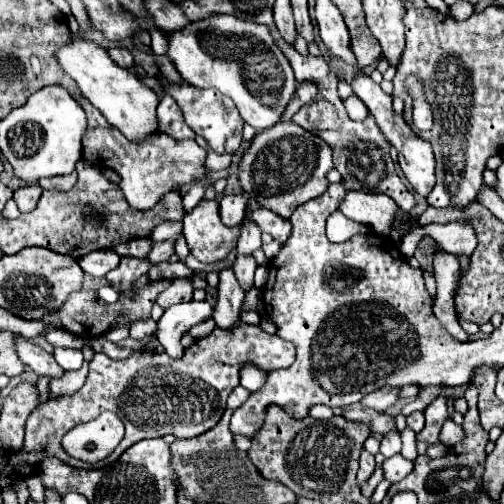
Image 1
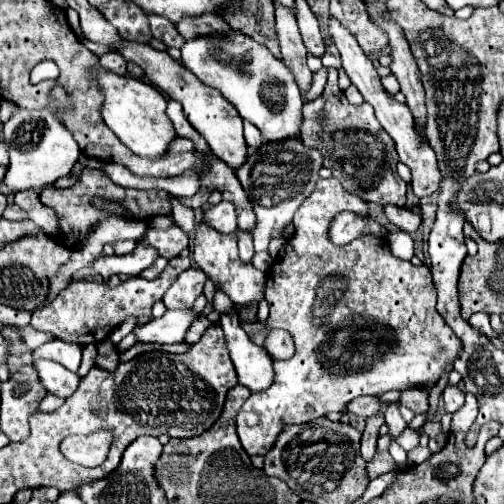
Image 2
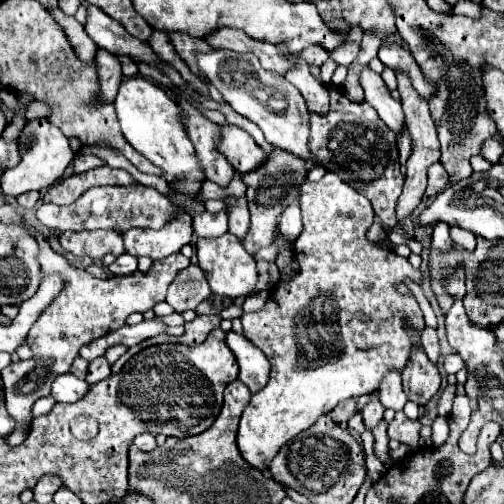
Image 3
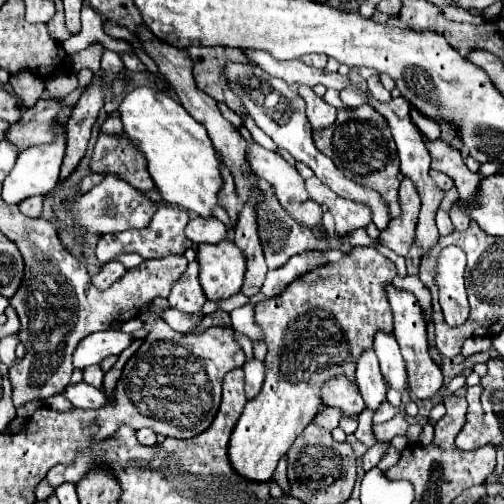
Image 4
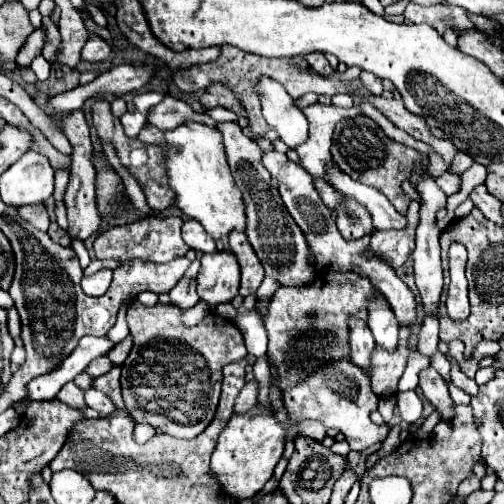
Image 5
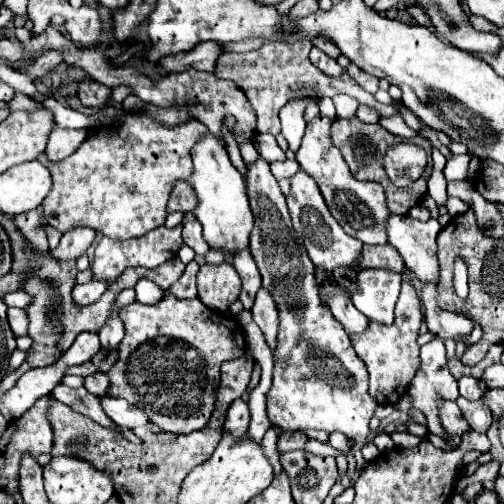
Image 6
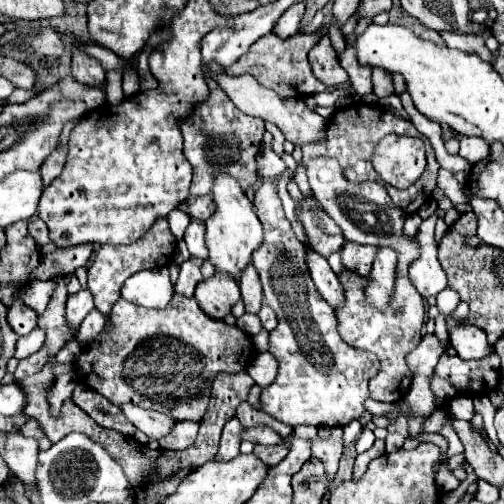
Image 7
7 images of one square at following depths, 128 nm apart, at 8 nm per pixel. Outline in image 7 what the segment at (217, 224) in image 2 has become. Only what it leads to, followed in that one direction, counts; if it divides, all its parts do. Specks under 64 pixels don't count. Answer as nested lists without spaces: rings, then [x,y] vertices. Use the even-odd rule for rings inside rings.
[[[192,220],[190,226],[184,232],[184,242],[186,242],[190,254],[200,258],[200,260],[208,258],[208,248],[204,244],[204,234],[206,234],[206,226],[204,226],[204,222],[198,222],[198,220]]]

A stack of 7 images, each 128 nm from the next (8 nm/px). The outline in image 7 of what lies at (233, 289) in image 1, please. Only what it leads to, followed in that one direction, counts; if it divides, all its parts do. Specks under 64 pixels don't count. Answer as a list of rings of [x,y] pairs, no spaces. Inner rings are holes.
[[[232,418],[232,420],[224,426],[216,460],[228,462],[228,460],[232,460],[232,458],[236,458],[236,456],[240,454],[240,450],[238,450],[238,448],[240,448],[240,428],[242,428],[242,424],[238,422],[238,418]]]

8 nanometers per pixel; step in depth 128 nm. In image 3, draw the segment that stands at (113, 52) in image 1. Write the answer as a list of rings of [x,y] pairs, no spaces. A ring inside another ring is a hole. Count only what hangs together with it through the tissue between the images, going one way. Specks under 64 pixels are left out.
[[[98,50],[96,68],[100,72],[100,94],[104,96],[104,100],[114,102],[118,86],[122,82],[122,70],[118,58],[106,50]]]

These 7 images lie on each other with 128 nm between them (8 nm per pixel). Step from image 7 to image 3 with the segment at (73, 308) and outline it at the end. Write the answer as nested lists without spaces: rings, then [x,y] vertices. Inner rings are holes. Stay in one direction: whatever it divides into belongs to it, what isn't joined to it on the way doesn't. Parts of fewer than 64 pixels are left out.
[[[120,254],[110,266],[108,266],[108,272],[112,276],[128,276],[132,272],[136,272],[136,266],[138,266],[138,260],[130,254]]]

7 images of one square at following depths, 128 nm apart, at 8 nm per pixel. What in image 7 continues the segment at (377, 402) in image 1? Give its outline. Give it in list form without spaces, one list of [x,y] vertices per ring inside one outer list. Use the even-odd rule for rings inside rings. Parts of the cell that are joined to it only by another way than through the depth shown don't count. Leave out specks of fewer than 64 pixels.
[[[280,444],[280,446],[256,446],[252,452],[266,464],[266,466],[274,466],[280,460],[284,460],[284,456],[288,454],[290,444]]]

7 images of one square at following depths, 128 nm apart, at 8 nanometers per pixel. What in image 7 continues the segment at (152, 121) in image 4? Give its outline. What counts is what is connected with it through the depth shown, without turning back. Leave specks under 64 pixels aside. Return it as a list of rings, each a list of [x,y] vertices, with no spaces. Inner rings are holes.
[[[218,172],[212,194],[216,202],[216,212],[206,220],[206,246],[210,250],[208,260],[214,264],[216,272],[228,274],[238,280],[244,268],[252,262],[252,254],[256,252],[256,248],[260,248],[264,240],[262,224],[254,212],[252,202],[246,198],[232,176]]]

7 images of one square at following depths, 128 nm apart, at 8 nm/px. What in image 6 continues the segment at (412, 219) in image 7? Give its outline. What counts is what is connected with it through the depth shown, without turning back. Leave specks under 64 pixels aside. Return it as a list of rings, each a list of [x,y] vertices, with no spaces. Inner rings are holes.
[[[386,268],[362,270],[358,274],[358,292],[352,294],[354,306],[370,320],[392,324],[400,280],[400,274]]]

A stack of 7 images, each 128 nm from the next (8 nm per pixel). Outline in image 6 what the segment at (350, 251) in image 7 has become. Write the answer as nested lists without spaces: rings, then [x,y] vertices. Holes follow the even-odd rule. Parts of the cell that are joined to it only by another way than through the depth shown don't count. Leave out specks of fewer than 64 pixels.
[[[362,246],[362,254],[360,254],[360,268],[358,270],[366,270],[366,268],[390,268],[394,272],[402,272],[402,258],[400,254],[390,246]]]

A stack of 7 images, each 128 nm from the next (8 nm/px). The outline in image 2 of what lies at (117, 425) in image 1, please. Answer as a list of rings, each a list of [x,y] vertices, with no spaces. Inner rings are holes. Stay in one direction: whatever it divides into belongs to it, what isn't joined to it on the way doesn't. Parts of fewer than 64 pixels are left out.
[[[98,430],[88,436],[70,436],[62,442],[62,454],[82,466],[98,466],[106,460],[112,436],[108,430]]]

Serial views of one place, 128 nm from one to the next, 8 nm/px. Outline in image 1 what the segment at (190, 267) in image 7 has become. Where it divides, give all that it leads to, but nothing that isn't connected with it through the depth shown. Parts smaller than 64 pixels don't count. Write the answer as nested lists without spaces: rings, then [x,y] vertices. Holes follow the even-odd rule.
[[[176,278],[172,280],[170,288],[166,288],[160,296],[158,296],[158,304],[162,308],[170,308],[178,302],[190,302],[192,300],[192,292],[194,292],[194,286],[192,286],[192,280],[190,278]]]

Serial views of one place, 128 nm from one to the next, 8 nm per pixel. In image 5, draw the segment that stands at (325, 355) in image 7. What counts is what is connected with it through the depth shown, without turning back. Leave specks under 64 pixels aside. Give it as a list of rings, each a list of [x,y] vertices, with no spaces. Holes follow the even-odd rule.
[[[224,122],[218,124],[218,130],[224,136],[224,146],[226,146],[226,156],[228,164],[232,170],[232,176],[236,180],[236,186],[244,194],[244,204],[246,204],[246,216],[248,216],[248,228],[246,236],[250,246],[254,248],[256,256],[260,258],[266,276],[274,278],[280,286],[300,286],[300,284],[310,284],[314,280],[314,266],[308,262],[310,248],[304,240],[302,230],[298,224],[292,220],[292,216],[286,212],[278,188],[270,184],[272,176],[262,164],[262,150],[254,140],[250,140],[242,128],[234,122]],[[348,358],[338,360],[336,364],[326,364],[320,368],[320,372],[308,376],[304,384],[294,384],[288,388],[288,392],[284,392],[282,400],[292,420],[320,420],[326,428],[336,428],[342,432],[352,450],[368,450],[378,446],[388,436],[388,426],[376,426],[370,420],[368,407],[378,405],[379,402],[379,397],[372,393],[366,372],[356,368]]]

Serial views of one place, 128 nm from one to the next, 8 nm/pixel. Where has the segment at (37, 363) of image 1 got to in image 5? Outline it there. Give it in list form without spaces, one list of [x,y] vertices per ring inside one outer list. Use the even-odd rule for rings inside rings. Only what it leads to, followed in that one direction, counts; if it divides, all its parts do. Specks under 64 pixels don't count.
[[[88,388],[88,390],[86,390],[86,404],[88,404],[92,410],[96,410],[100,416],[110,416],[110,414],[116,412],[114,402],[112,402],[106,394],[102,394],[102,392],[94,390],[94,388]]]

